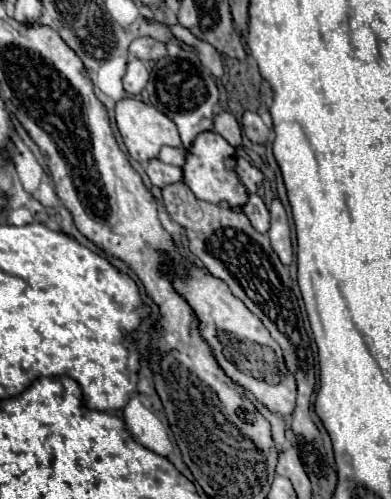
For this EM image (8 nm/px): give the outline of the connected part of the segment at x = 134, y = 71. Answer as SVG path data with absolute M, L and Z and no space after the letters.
M128 57L128 69L126 69L126 75L124 75L124 91L128 95L138 95L146 83L148 83L148 69L146 69L146 63L142 59L136 59L136 57Z

